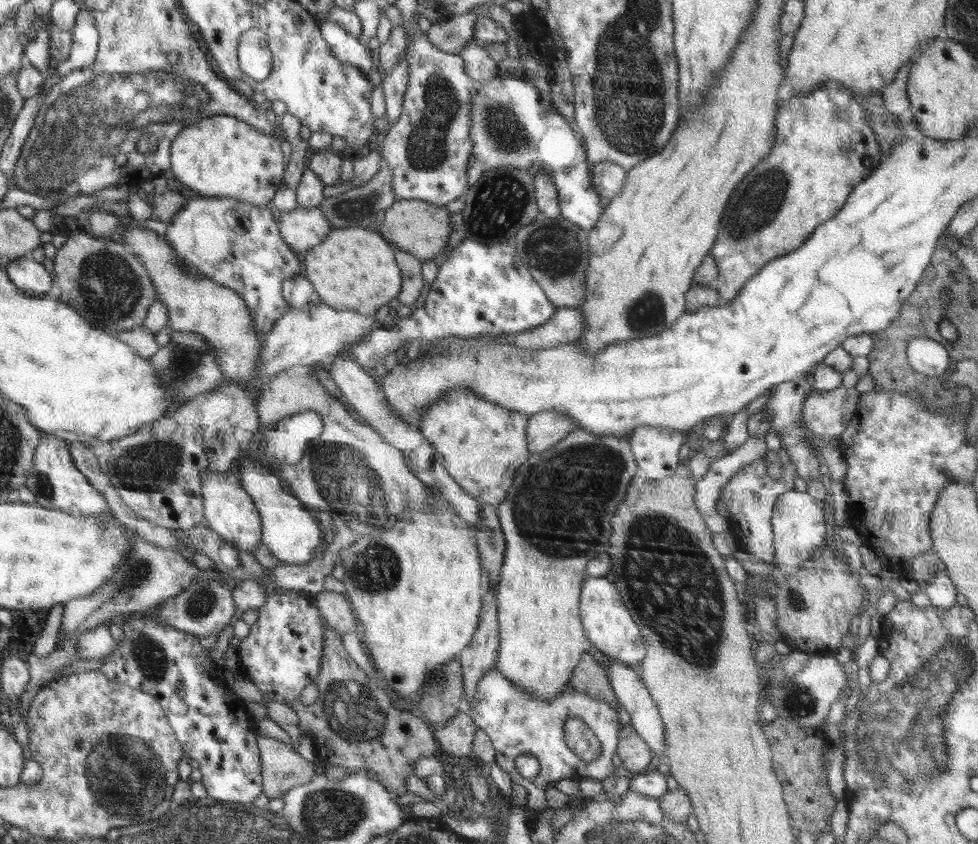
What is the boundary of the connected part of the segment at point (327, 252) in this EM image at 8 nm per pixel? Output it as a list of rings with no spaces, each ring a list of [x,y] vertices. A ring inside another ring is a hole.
[[[372,227],[332,228],[328,236],[318,245],[308,249],[304,255],[305,276],[312,282],[322,302],[336,310],[356,310],[364,316],[373,316],[377,310],[397,298],[403,288],[402,268],[396,266],[394,250]]]

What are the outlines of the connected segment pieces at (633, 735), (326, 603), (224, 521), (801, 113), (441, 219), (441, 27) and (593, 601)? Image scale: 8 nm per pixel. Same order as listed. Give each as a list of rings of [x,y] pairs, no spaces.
[[[631,724],[620,729],[617,753],[623,762],[622,771],[631,775],[645,772],[653,757],[651,748]]]
[[[323,589],[312,601],[329,627],[341,637],[346,632],[360,631],[355,611],[343,594]]]
[[[226,471],[204,474],[203,510],[209,528],[228,545],[242,553],[254,553],[258,549],[263,539],[262,515],[254,499],[243,489],[238,473]]]
[[[830,80],[830,82],[820,85],[816,91],[803,94],[802,96],[792,96],[789,100],[780,102],[780,108],[777,110],[776,116],[775,141],[772,143],[771,151],[752,170],[749,170],[748,174],[744,176],[744,180],[732,192],[732,196],[728,200],[728,206],[726,206],[726,212],[720,218],[720,228],[718,229],[717,237],[712,248],[708,251],[708,255],[716,261],[718,269],[715,289],[718,291],[720,304],[729,303],[733,298],[736,298],[736,295],[744,288],[745,282],[752,278],[765,264],[800,248],[811,237],[817,226],[832,218],[841,209],[848,195],[852,193],[852,188],[858,182],[862,182],[866,176],[870,176],[872,170],[879,165],[883,156],[878,146],[879,142],[876,140],[875,132],[866,123],[866,111],[856,102],[853,96],[853,93],[844,89],[844,86],[840,85],[836,80]]]
[[[398,199],[384,211],[375,227],[380,229],[380,234],[388,242],[393,242],[397,248],[405,250],[422,262],[438,256],[452,230],[450,212],[446,208],[438,208],[437,204],[418,199]]]
[[[466,12],[458,16],[452,15],[452,18],[442,18],[432,24],[425,34],[434,47],[444,52],[458,54],[466,44],[474,41],[474,23],[480,16]]]
[[[610,576],[589,577],[585,580],[581,587],[579,608],[587,639],[598,650],[608,658],[628,665],[630,668],[638,667],[642,663],[645,658],[644,654],[647,652],[644,648],[642,633],[626,605],[622,603],[620,592],[613,585]]]

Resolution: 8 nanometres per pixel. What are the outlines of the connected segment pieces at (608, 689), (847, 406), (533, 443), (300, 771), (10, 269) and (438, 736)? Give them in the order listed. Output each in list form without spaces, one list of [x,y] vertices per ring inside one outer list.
[[[584,653],[572,672],[570,685],[578,692],[584,692],[607,702],[612,708],[619,706],[605,669],[589,653]]]
[[[844,385],[827,391],[816,391],[814,388],[807,394],[803,404],[803,423],[812,430],[817,438],[827,441],[839,437],[851,421],[858,406],[860,393]]]
[[[556,409],[533,414],[527,424],[526,440],[530,454],[552,448],[577,429],[577,424],[567,414]]]
[[[260,737],[262,755],[263,793],[269,798],[281,798],[295,786],[315,778],[314,762],[301,757],[292,744],[274,738]]]
[[[30,255],[22,257],[22,260],[13,260],[5,269],[11,281],[25,294],[42,297],[52,286],[52,278],[46,268],[37,261],[30,260]]]
[[[466,710],[457,712],[443,727],[431,727],[438,746],[445,752],[458,757],[470,755],[477,726]]]

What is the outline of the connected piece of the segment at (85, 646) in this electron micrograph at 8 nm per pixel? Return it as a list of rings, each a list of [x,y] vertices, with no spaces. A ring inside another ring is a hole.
[[[111,620],[99,624],[94,630],[85,630],[79,636],[78,655],[76,655],[78,662],[106,658],[117,647],[116,640],[110,635],[110,625]]]

